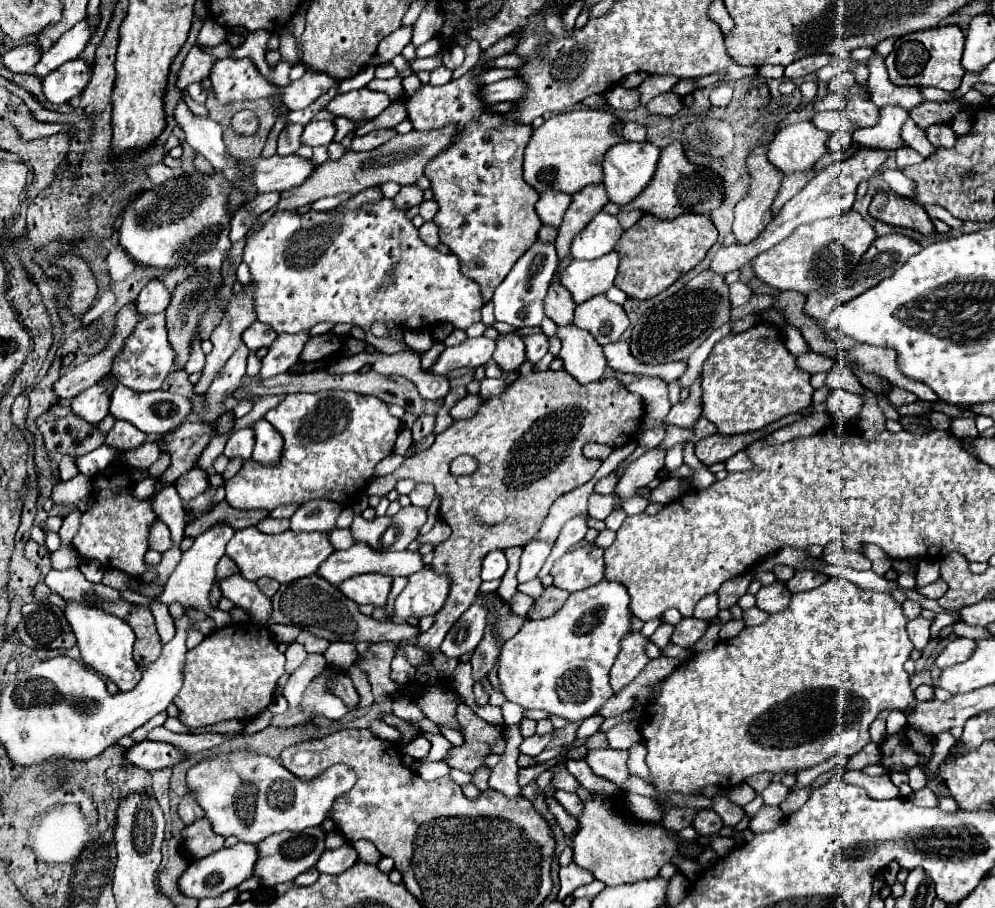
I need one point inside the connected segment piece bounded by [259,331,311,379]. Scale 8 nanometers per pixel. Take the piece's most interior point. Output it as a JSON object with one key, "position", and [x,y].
{"position":[284,353]}

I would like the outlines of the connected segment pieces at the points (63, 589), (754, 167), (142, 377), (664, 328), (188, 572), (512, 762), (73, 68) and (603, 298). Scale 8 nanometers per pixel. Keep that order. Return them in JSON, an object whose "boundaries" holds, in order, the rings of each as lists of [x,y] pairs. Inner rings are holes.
{"boundaries":[[[[51,569],[45,577],[45,585],[63,599],[75,599],[77,603],[95,603],[95,607],[121,619],[127,619],[127,615],[131,615],[131,611],[139,607],[137,603],[123,599],[117,589],[87,581],[79,569]]],[[[757,147],[749,153],[747,157],[747,169],[751,173],[751,185],[749,185],[749,193],[747,197],[735,207],[735,223],[733,223],[733,233],[735,233],[735,239],[737,243],[751,243],[753,239],[757,239],[757,235],[761,235],[767,227],[767,223],[773,219],[771,217],[771,203],[781,187],[781,179],[783,179],[783,173],[773,167],[767,159],[767,147]]],[[[159,313],[159,315],[149,315],[147,319],[137,323],[135,331],[125,343],[123,353],[113,361],[111,373],[119,383],[123,383],[133,391],[153,391],[161,387],[163,379],[171,373],[173,363],[175,363],[175,351],[167,339],[165,315]],[[143,337],[145,337],[145,343],[143,343]]],[[[705,269],[675,295],[663,299],[661,303],[647,309],[639,317],[631,335],[631,353],[641,363],[649,363],[649,365],[683,361],[717,327],[729,321],[729,311],[731,311],[731,301],[729,301],[729,285],[725,283],[725,277],[715,275],[715,271],[711,269]]],[[[215,523],[215,527],[209,527],[207,531],[203,531],[203,535],[199,535],[195,539],[193,547],[183,553],[179,565],[175,567],[175,571],[167,579],[165,591],[159,597],[159,601],[167,603],[167,605],[173,603],[173,601],[179,601],[183,607],[187,607],[187,605],[197,607],[197,609],[205,611],[209,617],[213,617],[215,621],[219,621],[219,627],[229,625],[231,623],[229,613],[223,613],[219,609],[211,609],[211,605],[209,605],[209,591],[211,591],[213,579],[215,579],[215,565],[225,555],[225,545],[229,543],[229,539],[231,539],[233,533],[235,533],[233,527],[227,527],[225,523]]],[[[519,725],[505,727],[505,741],[507,749],[501,755],[501,761],[491,769],[489,787],[495,791],[501,791],[507,797],[515,797],[521,793],[521,787],[517,783],[517,757],[519,757],[519,745],[523,743]]],[[[83,57],[71,59],[71,63],[63,63],[43,79],[43,93],[51,103],[67,103],[75,95],[79,95],[89,79],[91,79],[93,63],[85,61]]],[[[597,295],[575,309],[575,325],[587,329],[595,341],[601,345],[615,343],[629,327],[629,317],[625,309],[607,299],[607,295]]]]}

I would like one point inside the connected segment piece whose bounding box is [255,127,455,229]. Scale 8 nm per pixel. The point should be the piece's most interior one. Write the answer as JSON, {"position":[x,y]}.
{"position":[401,160]}

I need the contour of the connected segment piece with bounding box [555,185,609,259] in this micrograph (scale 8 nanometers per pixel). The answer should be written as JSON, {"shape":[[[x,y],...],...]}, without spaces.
{"shape":[[[589,185],[589,187],[583,187],[579,193],[573,195],[573,203],[569,205],[569,209],[565,213],[565,219],[563,219],[561,227],[559,227],[559,235],[557,235],[557,241],[555,241],[559,259],[569,255],[569,245],[571,245],[573,237],[607,203],[609,203],[609,199],[607,199],[607,191],[605,191],[603,185]]]}

